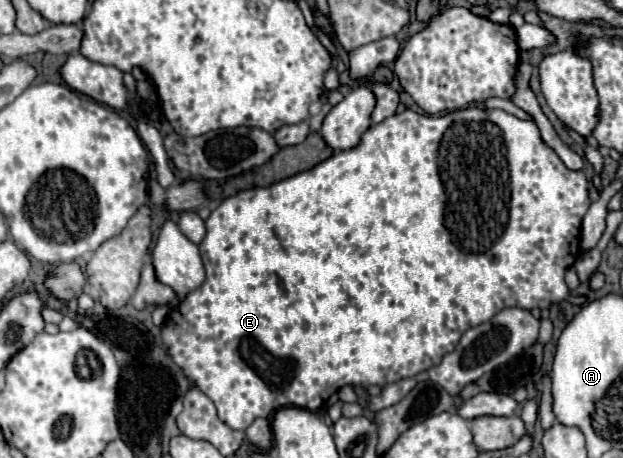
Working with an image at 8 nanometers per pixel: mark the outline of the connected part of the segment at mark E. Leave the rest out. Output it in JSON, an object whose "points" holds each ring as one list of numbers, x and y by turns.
{"points":[[404,110,396,116,390,116,386,118,384,122,372,126,366,130,366,134,362,136,360,144,350,148,350,150,342,150,342,152,336,152,334,156,330,156,328,160,320,162,318,166,306,170,306,172,300,172,300,174,294,174,286,180,280,180,268,188,250,188,250,190,242,190,230,198,226,198,216,210,212,210,210,218,206,220,206,236,204,240,200,242,200,254,202,254,202,262,204,262,204,268,206,268,206,280,200,288,196,288,194,292,190,292,184,302,174,308,168,316,168,320,164,322,162,326,162,340,168,348,168,354,172,356,174,364,184,372,186,380,192,382,196,388,200,388,216,406,218,410,218,418,222,422,226,422,230,428,234,430,246,430,256,418,272,418,280,408,284,406,298,406,298,408,306,408,306,410,320,410,324,406,324,402,334,394,338,392,340,388,344,386,354,386,354,388,368,388,372,384,378,384,378,386,386,386,386,384,392,384,392,382,398,382,402,378,412,378,432,366,438,366,438,362,450,352,454,350,454,346,460,342,462,334,482,322,488,322,494,314,498,314,500,310,508,308,508,306,518,306,518,308,524,308,524,310,532,310,532,308,548,308,552,302,560,302,560,300,566,300,570,296,570,290,564,282,564,272,578,260,580,256,580,224,582,224,582,218,590,206,590,196,588,196,588,180,584,176,584,172,574,172,574,170,568,170,564,166,564,162,558,158,558,154,542,140,540,136,540,130,538,126,532,122,532,120,520,120,504,110,486,110,488,116,486,120,482,122,464,122,464,110,456,110,456,112,450,112,450,114,444,114,444,116,426,116,426,114,418,114,418,112,412,112,412,110]]}

